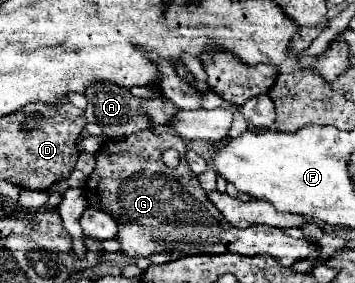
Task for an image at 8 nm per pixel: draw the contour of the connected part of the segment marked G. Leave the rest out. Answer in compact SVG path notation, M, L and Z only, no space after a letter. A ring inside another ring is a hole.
M141 131L119 141L105 143L95 153L97 165L83 185L85 197L89 207L101 209L113 217L117 217L117 209L121 209L121 217L117 219L119 233L115 239L119 241L125 257L147 257L153 263L169 263L187 255L203 253L203 249L215 253L225 249L241 255L267 253L283 267L289 267L293 261L307 259L315 251L321 251L317 243L293 239L277 227L251 225L245 231L239 231L229 225L189 169L185 151L185 141L177 135ZM171 147L181 153L181 161L175 169L169 169L161 161L161 153Z

